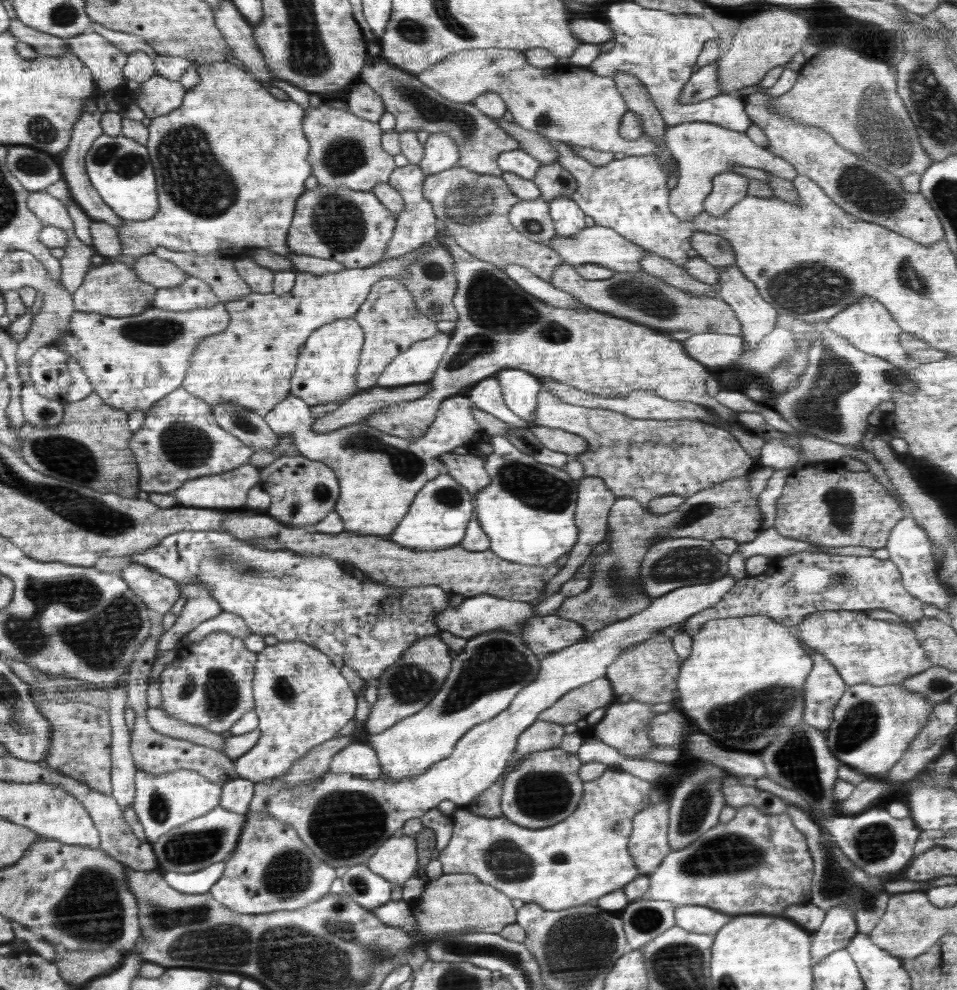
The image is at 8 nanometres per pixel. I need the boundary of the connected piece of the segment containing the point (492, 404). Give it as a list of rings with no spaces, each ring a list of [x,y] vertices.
[[[496,376],[484,378],[478,382],[468,394],[472,406],[484,410],[496,418],[502,419],[502,422],[511,425],[520,425],[521,419],[506,406],[500,383]]]

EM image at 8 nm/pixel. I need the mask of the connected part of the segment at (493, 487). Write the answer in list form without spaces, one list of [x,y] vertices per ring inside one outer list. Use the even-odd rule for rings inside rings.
[[[490,435],[488,442],[494,451],[484,458],[484,466],[492,482],[473,495],[472,509],[490,537],[489,549],[504,560],[534,566],[552,564],[570,553],[579,534],[574,522],[579,479],[522,454],[504,435]]]

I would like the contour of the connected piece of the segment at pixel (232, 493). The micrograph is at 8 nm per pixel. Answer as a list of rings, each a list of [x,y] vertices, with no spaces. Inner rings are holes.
[[[248,462],[224,474],[209,475],[208,477],[188,480],[188,482],[185,482],[179,489],[174,491],[177,506],[225,511],[245,509],[246,498],[250,489],[259,484],[259,475],[259,469]]]

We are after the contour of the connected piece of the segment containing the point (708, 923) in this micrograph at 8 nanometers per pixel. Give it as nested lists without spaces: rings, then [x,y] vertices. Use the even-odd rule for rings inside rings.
[[[678,906],[674,912],[675,925],[696,934],[715,935],[728,920],[728,914],[710,910],[706,906]]]

